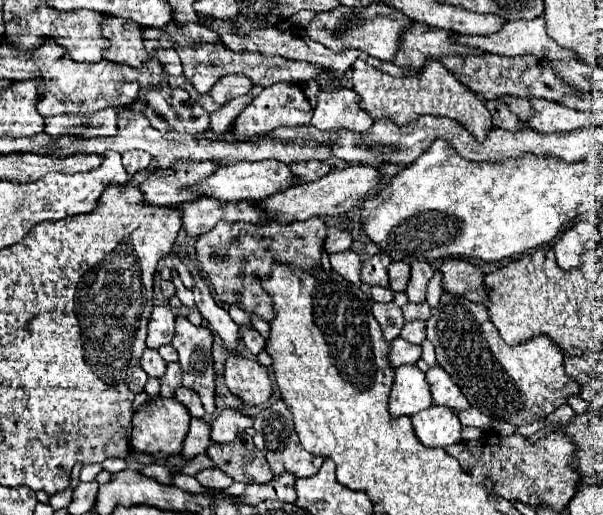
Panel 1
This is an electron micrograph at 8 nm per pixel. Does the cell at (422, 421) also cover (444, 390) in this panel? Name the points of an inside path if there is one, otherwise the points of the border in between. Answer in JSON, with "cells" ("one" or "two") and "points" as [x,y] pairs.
{"cells":"two","points":[[432,405],[450,408],[450,411],[454,411],[454,413],[458,415]]}

